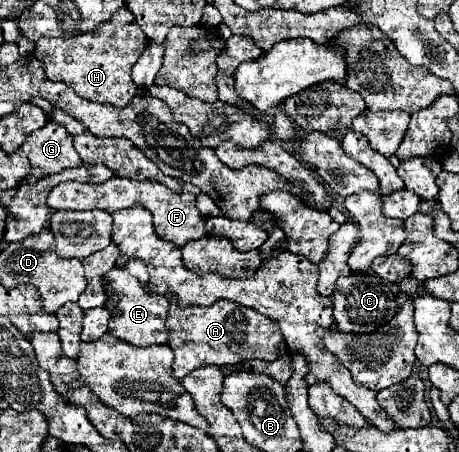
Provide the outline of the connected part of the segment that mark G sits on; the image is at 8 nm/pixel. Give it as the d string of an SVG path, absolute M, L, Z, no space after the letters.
M47 122L41 130L35 130L21 148L31 162L31 176L27 182L83 164L81 156L73 148L73 136L65 126L55 122Z

